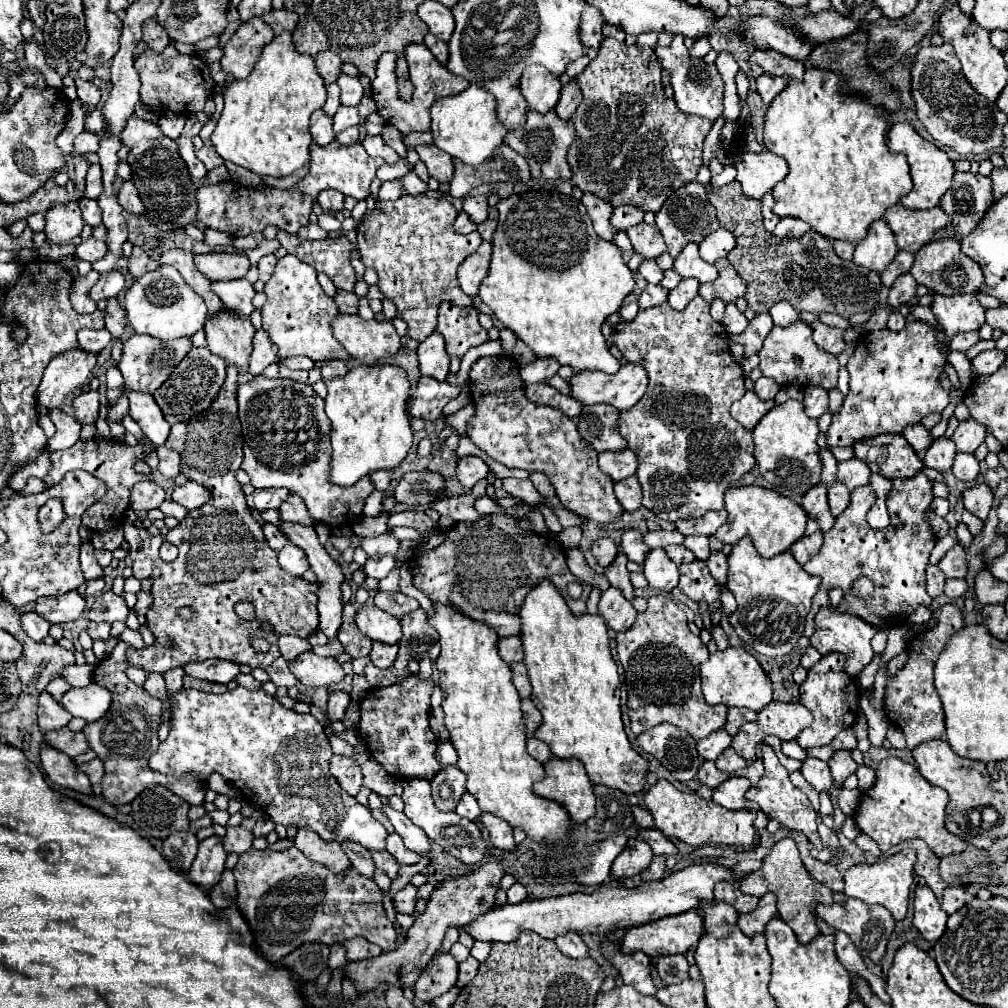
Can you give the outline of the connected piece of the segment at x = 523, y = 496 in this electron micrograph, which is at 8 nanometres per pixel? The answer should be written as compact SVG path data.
M504 478L504 480L502 480L502 488L504 488L510 496L514 496L514 498L518 498L518 500L524 500L524 502L528 502L528 504L540 504L540 502L542 502L542 498L538 496L538 492L536 492L536 488L532 486L530 480Z

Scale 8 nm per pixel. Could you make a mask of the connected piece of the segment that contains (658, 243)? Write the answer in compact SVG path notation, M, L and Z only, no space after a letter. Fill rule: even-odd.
M644 222L636 224L634 228L628 228L628 236L634 252L640 254L644 260L656 260L666 252L666 244L662 240L662 234L656 230L656 226Z

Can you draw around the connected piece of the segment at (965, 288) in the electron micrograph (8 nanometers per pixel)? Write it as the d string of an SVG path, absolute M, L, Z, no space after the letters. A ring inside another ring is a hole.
M940 238L940 240L928 242L926 248L922 248L922 252L918 252L910 274L914 276L914 280L918 284L922 284L942 296L976 294L976 292L980 292L980 288L984 284L984 274L982 274L980 266L960 250L960 242L956 238Z

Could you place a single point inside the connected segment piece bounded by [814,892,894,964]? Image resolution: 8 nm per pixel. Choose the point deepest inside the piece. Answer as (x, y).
(870, 927)

